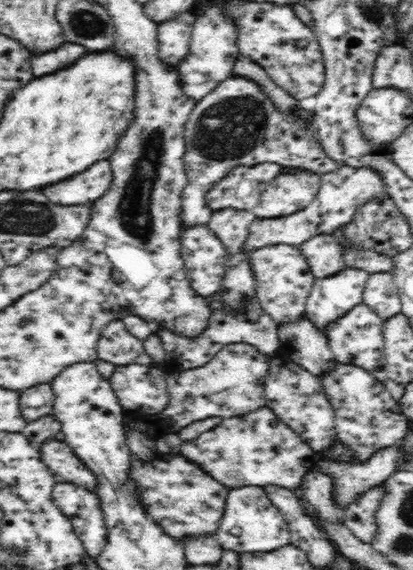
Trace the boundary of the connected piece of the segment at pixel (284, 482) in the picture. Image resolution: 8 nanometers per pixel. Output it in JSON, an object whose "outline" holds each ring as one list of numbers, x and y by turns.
{"outline":[[266,405,243,415,225,418,214,430,202,434,202,438,184,442,180,451,228,488,274,485,296,489,321,456]]}

